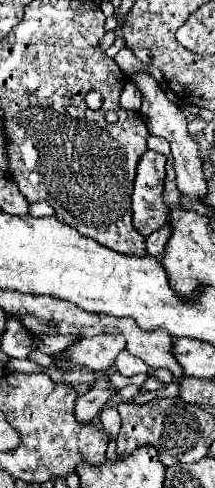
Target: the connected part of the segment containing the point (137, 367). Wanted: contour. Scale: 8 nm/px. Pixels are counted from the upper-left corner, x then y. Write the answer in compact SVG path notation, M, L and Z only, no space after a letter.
M126 349L116 357L114 365L116 365L118 373L122 373L126 377L132 377L132 375L138 375L138 373L148 373L148 369L150 369L144 361L140 361L138 357L132 357Z

